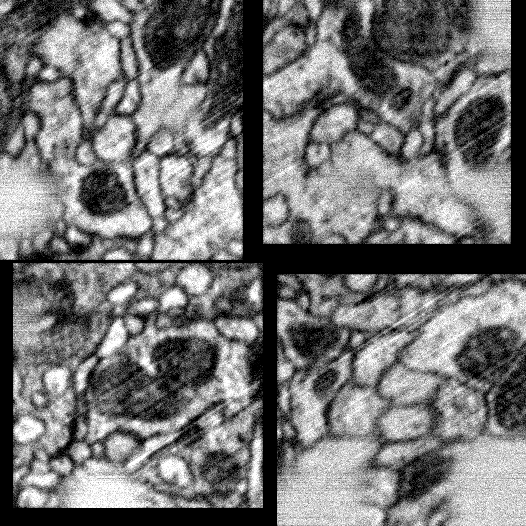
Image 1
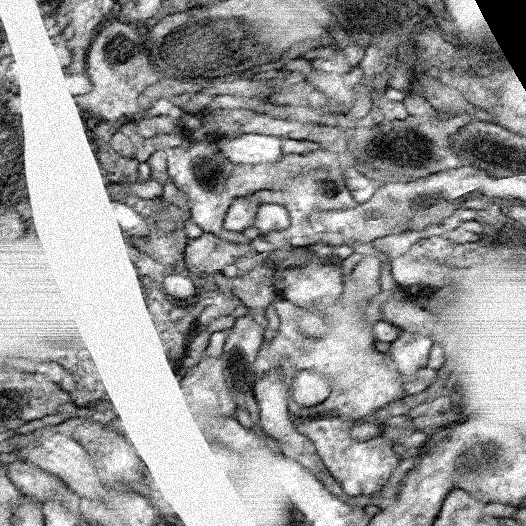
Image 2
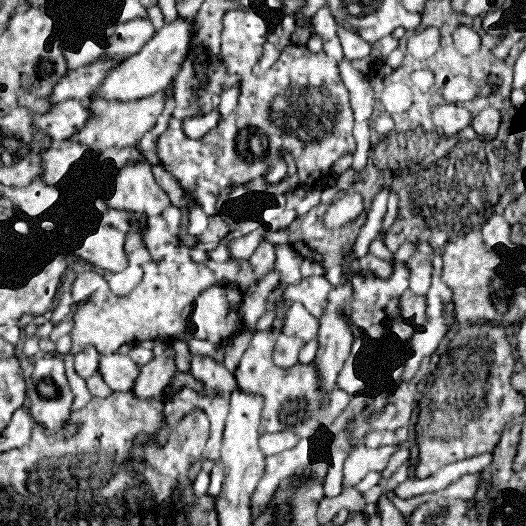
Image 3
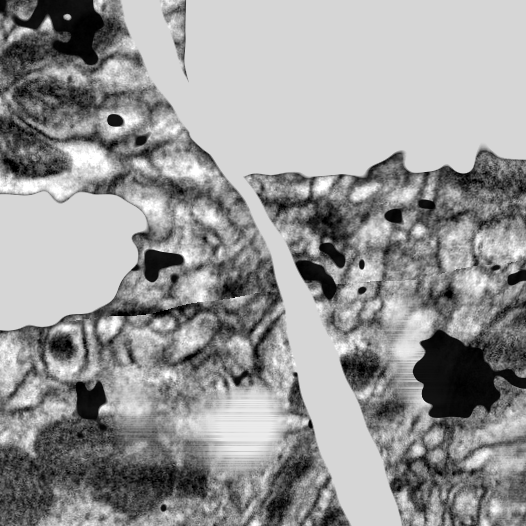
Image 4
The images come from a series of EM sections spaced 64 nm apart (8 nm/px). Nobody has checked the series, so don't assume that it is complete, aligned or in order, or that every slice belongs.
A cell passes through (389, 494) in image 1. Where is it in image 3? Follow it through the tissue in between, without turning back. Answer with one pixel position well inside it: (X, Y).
(130, 37)

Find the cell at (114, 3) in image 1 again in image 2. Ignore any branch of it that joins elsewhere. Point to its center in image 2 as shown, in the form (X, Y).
(373, 59)

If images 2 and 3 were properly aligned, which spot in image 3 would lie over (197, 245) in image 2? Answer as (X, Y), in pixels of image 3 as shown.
(292, 264)

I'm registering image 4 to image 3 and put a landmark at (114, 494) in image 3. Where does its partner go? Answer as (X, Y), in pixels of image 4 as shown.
(129, 460)

